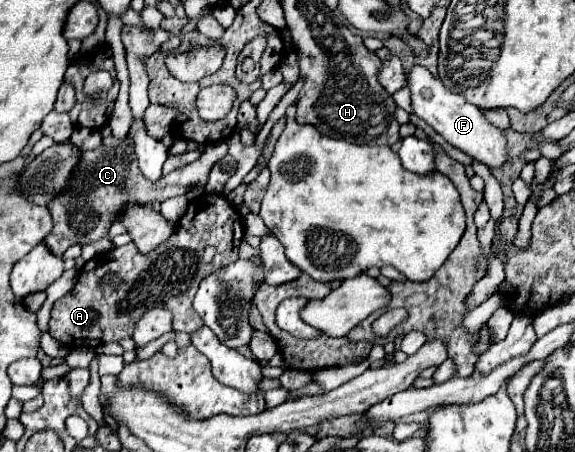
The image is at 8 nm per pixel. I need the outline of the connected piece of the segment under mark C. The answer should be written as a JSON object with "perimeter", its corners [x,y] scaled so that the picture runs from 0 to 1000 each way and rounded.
{"perimeter":[[[181,301],[177,323],[170,332],[139,336],[139,354],[125,376],[115,416],[104,429],[97,429],[97,438],[90,438],[83,451],[94,504],[77,527],[77,535],[94,566],[108,571],[108,562],[129,540],[160,540],[169,562],[188,558],[197,549],[197,535],[188,522],[191,500],[209,482],[212,465],[226,451],[226,442],[247,456],[264,456],[268,447],[285,447],[292,438],[323,429],[334,407],[344,407],[351,398],[358,403],[369,367],[397,341],[397,319],[386,310],[358,323],[348,354],[334,358],[334,367],[323,367],[317,376],[303,376],[278,403],[261,403],[257,394],[250,394],[230,341],[233,323],[226,314],[226,301]]]}

